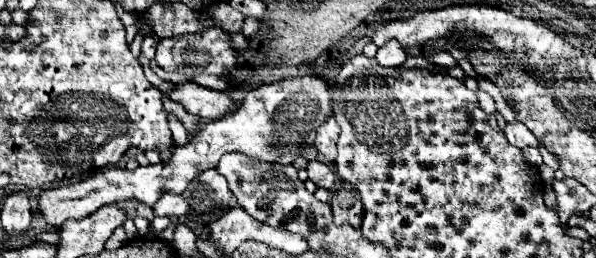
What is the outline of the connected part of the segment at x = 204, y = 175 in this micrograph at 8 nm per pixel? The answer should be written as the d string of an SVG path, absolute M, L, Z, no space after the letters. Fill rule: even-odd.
M217 170L199 172L181 196L191 206L189 214L197 216L219 216L237 206L235 194L231 192L225 176L221 176Z

